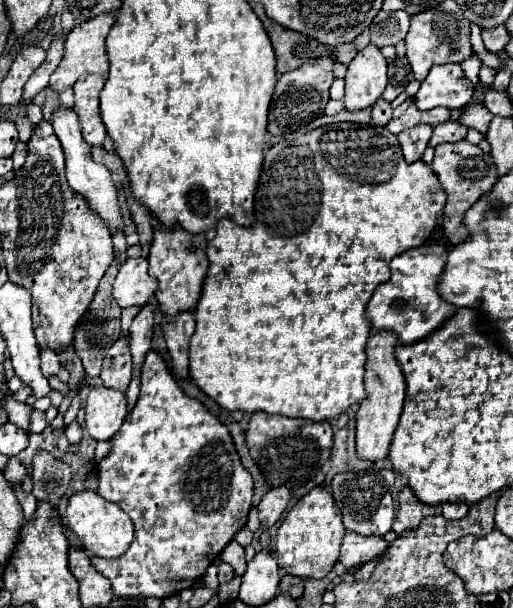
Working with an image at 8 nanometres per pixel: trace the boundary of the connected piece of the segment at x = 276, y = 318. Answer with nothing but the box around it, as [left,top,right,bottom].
[189,124,447,422]

